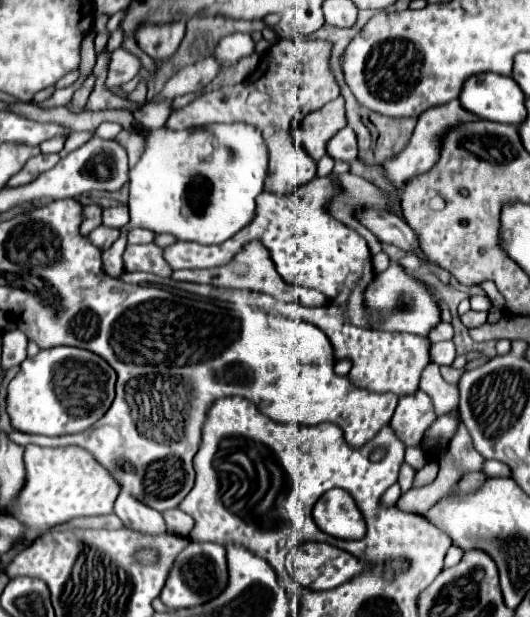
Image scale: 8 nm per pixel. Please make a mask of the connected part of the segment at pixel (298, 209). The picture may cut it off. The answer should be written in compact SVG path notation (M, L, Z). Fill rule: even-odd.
M330 173L326 177L314 177L310 183L298 187L292 195L276 195L264 191L258 197L254 221L240 229L234 237L220 245L176 241L164 249L164 259L172 269L222 267L228 265L244 249L244 245L258 239L270 251L270 259L274 261L280 277L284 277L292 285L320 291L330 299L330 303L344 311L352 325L362 329L374 329L374 325L382 321L382 313L370 309L364 303L364 293L376 277L372 267L372 253L366 241L354 229L334 219L328 209L332 197L340 193L340 185L336 183L336 179L336 173Z

